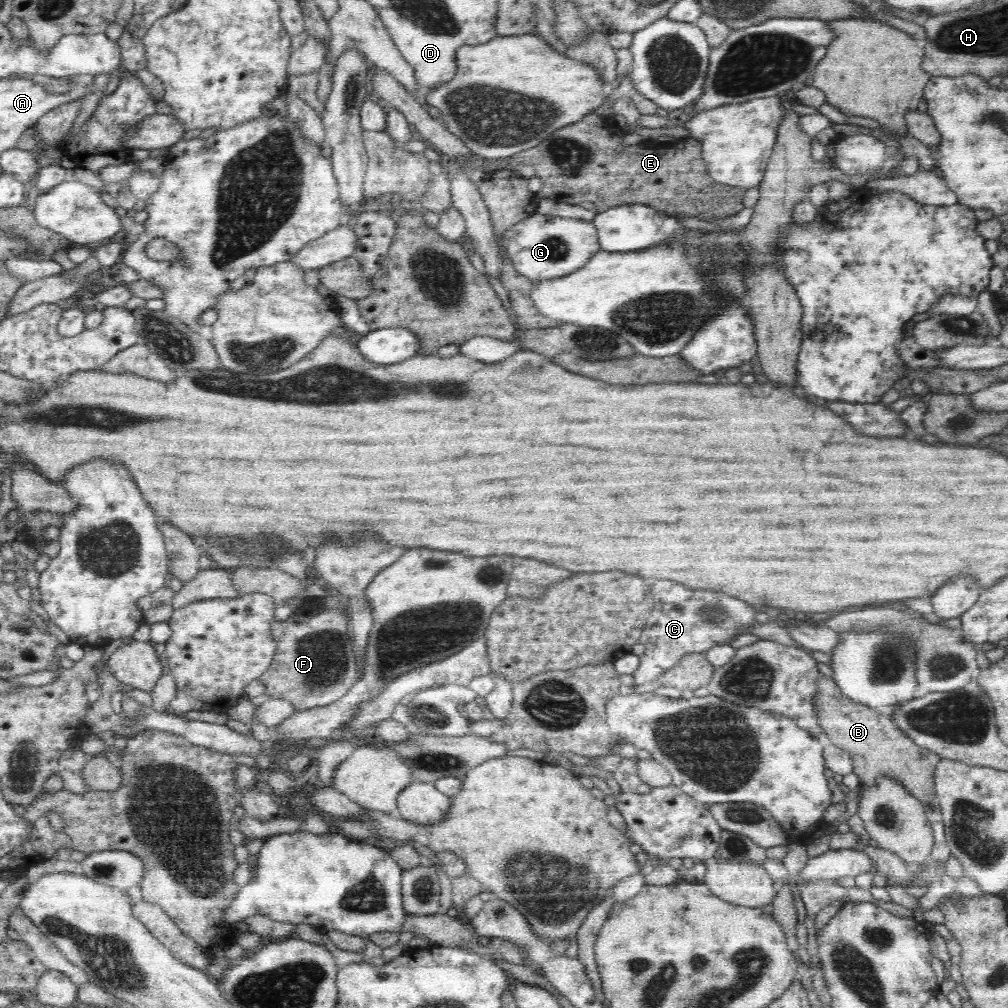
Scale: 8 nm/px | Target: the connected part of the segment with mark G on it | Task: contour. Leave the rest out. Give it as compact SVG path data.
M537 212L518 222L512 229L505 231L498 237L498 240L502 251L508 253L508 258L512 259L514 270L526 278L538 280L539 282L560 278L560 276L576 272L578 268L582 268L592 258L592 255L601 251L598 232L592 221L587 222L567 217L550 217Z

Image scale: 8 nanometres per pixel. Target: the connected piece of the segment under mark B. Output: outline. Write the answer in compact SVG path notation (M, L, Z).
M820 674L817 687L814 705L825 741L846 751L856 764L870 764L868 770L854 772L861 783L874 786L878 777L890 777L902 783L925 807L938 807L934 773L941 759L939 754L918 746L888 716L844 696L831 677Z

